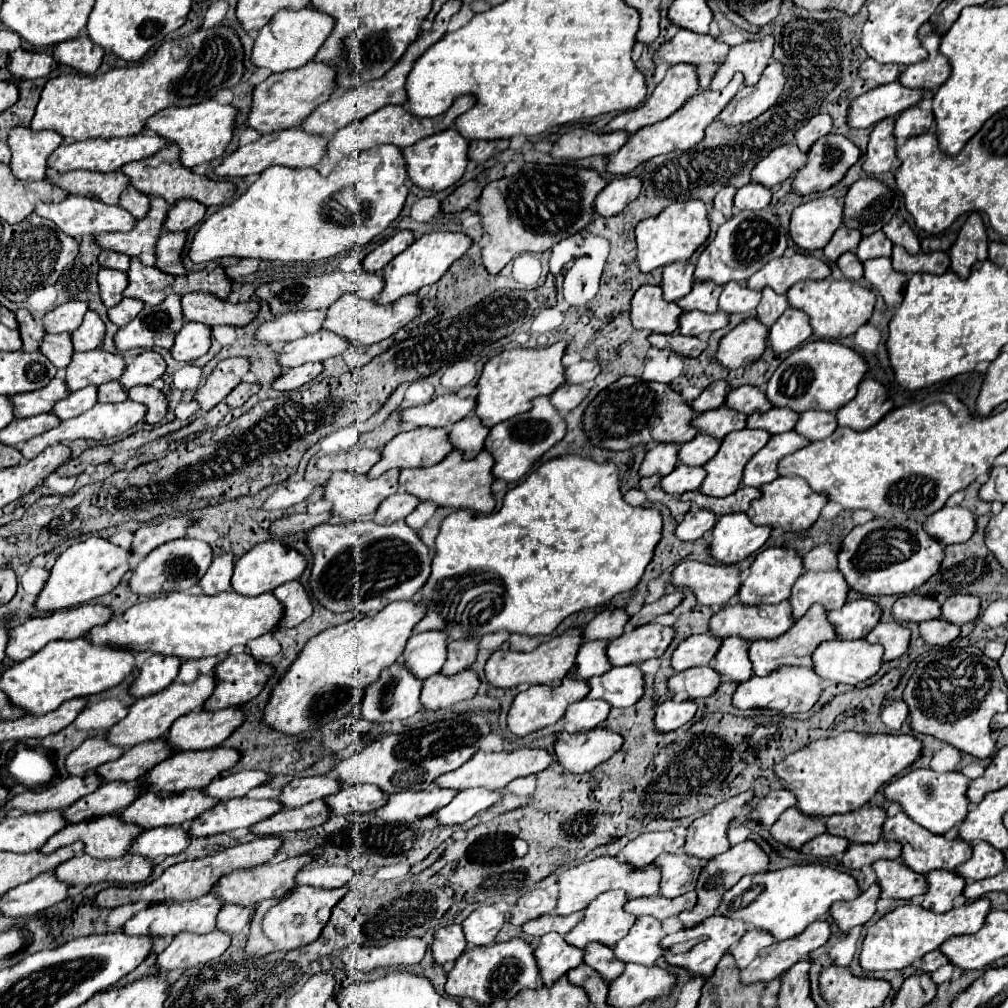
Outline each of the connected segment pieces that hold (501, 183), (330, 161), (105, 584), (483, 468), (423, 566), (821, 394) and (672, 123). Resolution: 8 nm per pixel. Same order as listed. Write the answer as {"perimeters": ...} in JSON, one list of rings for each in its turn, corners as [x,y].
{"perimeters":[[[[525,164],[517,174],[487,184],[479,196],[479,208],[477,208],[481,216],[483,234],[491,238],[481,252],[483,266],[487,268],[487,272],[499,274],[507,266],[507,262],[511,262],[517,254],[551,250],[557,242],[585,230],[585,226],[589,224],[589,218],[595,214],[593,202],[605,186],[607,182],[595,170],[581,170],[567,164],[549,164],[549,166]]],[[[459,96],[457,102],[441,116],[435,116],[435,118],[415,118],[413,114],[409,114],[403,106],[383,106],[381,110],[377,110],[375,114],[367,116],[367,118],[361,118],[361,120],[355,120],[351,124],[347,124],[345,128],[337,130],[329,142],[327,142],[327,152],[325,152],[325,160],[323,164],[319,166],[319,172],[323,176],[327,176],[333,166],[337,166],[337,162],[341,158],[347,158],[347,156],[353,156],[361,150],[367,150],[371,146],[379,146],[379,144],[393,144],[393,146],[401,146],[401,148],[407,148],[407,146],[413,146],[415,142],[419,142],[421,138],[427,138],[427,136],[433,136],[437,132],[443,132],[447,128],[453,126],[455,118],[461,116],[463,112],[467,112],[471,106],[475,104],[475,96]]],[[[91,536],[83,542],[69,546],[57,558],[55,566],[51,568],[51,576],[37,598],[37,610],[61,610],[85,604],[97,596],[109,594],[129,570],[131,550],[113,544],[111,540]]],[[[453,450],[445,460],[441,460],[435,466],[401,470],[399,484],[401,484],[401,490],[417,498],[437,502],[439,506],[455,506],[455,508],[465,508],[479,514],[491,514],[495,510],[495,498],[491,492],[491,484],[495,480],[495,476],[491,474],[493,464],[495,462],[487,450],[483,450],[471,460],[465,460],[461,450]]],[[[371,520],[319,524],[309,530],[307,544],[313,552],[309,588],[313,598],[331,612],[359,610],[375,614],[395,600],[409,600],[423,588],[431,574],[429,548],[405,520],[389,526]]],[[[815,340],[795,348],[775,370],[771,380],[767,382],[767,398],[773,406],[787,406],[795,412],[807,410],[827,410],[835,412],[847,402],[851,402],[857,394],[859,382],[867,374],[867,360],[849,346],[829,340]]],[[[735,74],[731,78],[731,82],[723,88],[723,90],[717,90],[717,92],[711,92],[711,90],[703,90],[699,94],[695,94],[683,108],[679,108],[671,118],[663,120],[663,122],[657,122],[657,124],[651,124],[639,132],[635,132],[633,136],[629,136],[627,144],[609,156],[607,160],[607,172],[609,174],[615,174],[615,176],[625,176],[629,172],[633,172],[641,162],[647,162],[651,160],[653,156],[659,156],[659,154],[667,154],[667,152],[673,152],[673,150],[687,150],[687,148],[693,148],[695,144],[699,144],[703,140],[703,130],[717,118],[717,114],[727,106],[727,102],[737,94],[739,86],[743,84],[743,74]]]]}

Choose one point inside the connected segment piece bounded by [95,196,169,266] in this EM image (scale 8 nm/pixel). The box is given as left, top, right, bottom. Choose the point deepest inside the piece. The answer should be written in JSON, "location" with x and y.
{"location":[140,242]}

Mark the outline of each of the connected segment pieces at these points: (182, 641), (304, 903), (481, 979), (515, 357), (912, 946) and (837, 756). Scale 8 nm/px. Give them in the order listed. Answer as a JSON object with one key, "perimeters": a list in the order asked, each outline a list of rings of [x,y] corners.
{"perimeters":[[[[235,590],[223,592],[217,596],[193,596],[187,592],[171,592],[161,598],[145,600],[137,606],[131,606],[123,614],[123,622],[111,620],[105,626],[95,626],[87,638],[95,644],[109,644],[109,646],[121,646],[137,652],[153,652],[153,654],[167,654],[167,656],[179,656],[183,660],[189,658],[207,658],[207,656],[221,656],[227,654],[235,646],[247,646],[249,640],[255,640],[263,634],[273,632],[283,618],[283,604],[273,596],[273,592],[259,594],[259,596],[241,596]]],[[[297,886],[283,898],[265,900],[257,906],[257,912],[251,920],[251,932],[247,942],[247,956],[265,956],[277,950],[293,950],[315,942],[325,928],[331,908],[349,892],[349,886],[343,888],[315,888],[315,886]]],[[[513,938],[501,944],[467,948],[447,974],[445,994],[453,998],[473,998],[483,1006],[491,1006],[497,1000],[511,1000],[519,990],[541,986],[543,984],[539,980],[539,968],[535,964],[531,944],[521,938]]],[[[559,340],[547,348],[513,348],[503,350],[501,354],[493,356],[485,366],[483,374],[477,382],[479,396],[475,414],[481,418],[485,426],[495,426],[499,422],[509,420],[525,410],[531,410],[531,402],[537,396],[551,396],[561,384],[565,384],[565,368],[561,364],[563,352],[567,348],[567,340]]],[[[987,898],[971,900],[959,908],[953,908],[945,914],[935,914],[931,910],[925,910],[921,906],[905,904],[897,906],[895,910],[887,912],[883,918],[879,918],[873,926],[867,928],[863,950],[859,956],[859,966],[863,970],[901,970],[915,960],[923,958],[927,952],[937,950],[947,938],[951,936],[963,936],[963,934],[975,934],[989,912],[991,904]]],[[[843,732],[835,738],[817,740],[785,760],[775,764],[775,774],[785,790],[797,796],[797,808],[811,818],[827,818],[831,814],[847,814],[859,810],[871,796],[893,776],[909,768],[921,754],[921,742],[915,736],[863,736]]]]}

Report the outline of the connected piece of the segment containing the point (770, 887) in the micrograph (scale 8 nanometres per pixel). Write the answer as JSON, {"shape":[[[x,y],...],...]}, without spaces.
{"shape":[[[825,864],[787,866],[775,872],[761,872],[755,876],[743,876],[731,890],[723,894],[715,916],[727,916],[743,920],[745,924],[769,932],[775,940],[789,940],[801,934],[817,916],[825,914],[837,900],[851,900],[859,894],[859,886],[853,876],[839,872]]]}

